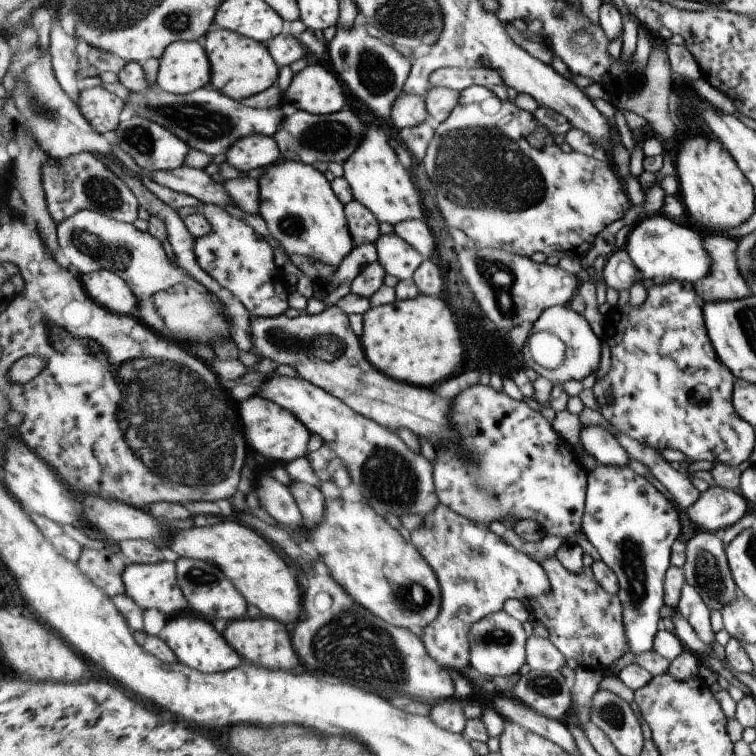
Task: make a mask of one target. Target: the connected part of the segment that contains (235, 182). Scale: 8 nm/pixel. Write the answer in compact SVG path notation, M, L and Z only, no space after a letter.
M257 174L244 178L225 180L227 194L233 198L235 206L247 214L258 214L261 202L261 186Z

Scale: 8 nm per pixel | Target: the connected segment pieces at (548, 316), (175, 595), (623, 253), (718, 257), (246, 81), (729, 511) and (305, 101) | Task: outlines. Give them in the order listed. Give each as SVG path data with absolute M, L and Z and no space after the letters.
M571 304L557 305L548 308L540 319L530 327L530 334L535 334L541 331L549 331L556 334L566 344L566 362L559 368L548 369L540 364L537 364L531 356L531 351L528 346L523 348L524 360L527 367L533 368L539 375L547 377L554 384L560 385L569 380L583 380L589 374L595 374L595 371L599 368L599 362L601 362L601 344L603 343L603 337L597 336L591 328L591 324L583 318L581 313L575 312Z
M176 561L128 564L124 583L126 593L144 611L157 609L172 618L179 612L183 614L190 606L179 584Z
M623 247L606 258L602 272L606 286L617 292L623 290L630 292L631 287L637 282L641 282L647 291L652 285L649 280L643 278L641 270L634 265L633 259Z
M704 233L705 250L713 260L711 274L695 282L695 292L703 304L725 302L747 296L749 288L737 272L737 241L727 235Z
M219 29L209 32L204 38L205 50L212 61L212 76L210 86L236 101L244 101L271 88L280 78L280 65L264 45L254 38L241 33Z
M714 486L685 512L698 529L720 534L748 511L747 503L738 491Z
M320 61L307 65L294 75L283 99L291 109L298 108L316 115L335 114L347 104L339 80L325 70Z

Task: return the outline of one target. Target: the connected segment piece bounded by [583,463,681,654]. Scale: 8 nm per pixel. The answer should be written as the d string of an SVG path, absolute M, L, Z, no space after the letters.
M597 463L588 476L583 532L619 577L619 598L625 608L625 634L631 651L651 652L660 631L661 608L666 605L664 582L672 567L673 544L681 534L680 509L629 466Z

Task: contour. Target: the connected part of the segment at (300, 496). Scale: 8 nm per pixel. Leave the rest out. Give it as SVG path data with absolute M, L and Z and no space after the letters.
M293 480L290 489L308 526L321 524L323 520L326 520L327 498L319 488L305 482L299 482L299 480Z

